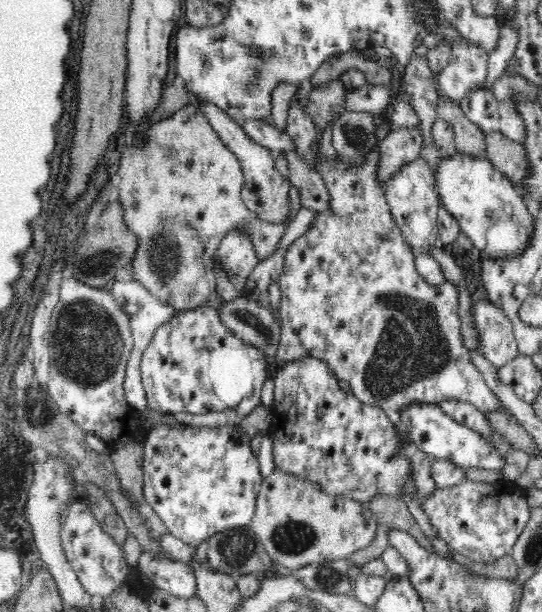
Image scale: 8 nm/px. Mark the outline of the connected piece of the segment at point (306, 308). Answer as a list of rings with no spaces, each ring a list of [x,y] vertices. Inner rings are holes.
[[[381,119],[376,122],[377,128],[374,130],[375,145],[363,156],[362,164],[357,166],[354,161],[348,161],[344,157],[336,154],[337,161],[330,164],[321,152],[315,157],[316,172],[322,176],[323,183],[326,184],[328,195],[328,210],[315,211],[314,224],[307,234],[300,236],[295,242],[290,244],[290,248],[285,250],[283,255],[283,273],[279,276],[281,290],[280,310],[278,310],[278,321],[281,328],[281,337],[278,344],[277,358],[279,363],[300,362],[306,358],[314,358],[326,362],[327,368],[338,380],[344,380],[350,386],[350,392],[362,403],[371,407],[379,407],[392,417],[398,412],[404,412],[406,408],[414,404],[438,405],[441,402],[452,399],[470,402],[478,410],[491,411],[492,409],[505,408],[502,401],[496,397],[492,389],[485,383],[484,377],[475,364],[470,360],[468,348],[465,347],[464,337],[461,335],[461,306],[460,291],[457,285],[450,280],[444,280],[440,285],[428,284],[415,267],[415,251],[410,249],[406,240],[402,237],[402,232],[398,229],[397,221],[394,220],[389,202],[386,201],[385,190],[379,180],[380,146],[385,140],[385,136],[390,132],[386,122]]]

